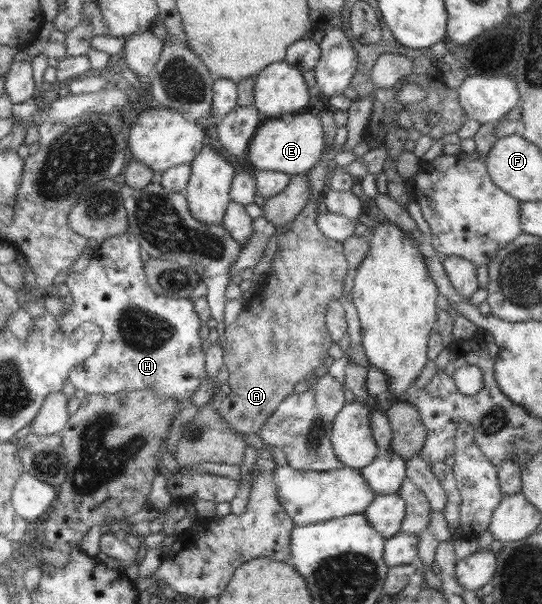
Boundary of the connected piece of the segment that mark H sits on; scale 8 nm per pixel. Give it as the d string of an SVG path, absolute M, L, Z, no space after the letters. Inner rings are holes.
M130 230L108 237L92 251L90 265L83 272L72 273L66 283L73 298L70 310L59 317L60 328L70 335L85 322L100 325L103 337L98 348L82 364L72 368L69 381L76 390L90 395L107 395L122 391L135 391L150 387L160 397L176 397L184 401L192 396L206 375L205 353L202 349L200 328L203 323L189 298L168 299L158 296L148 284L144 273L145 263L140 253L140 243Z

